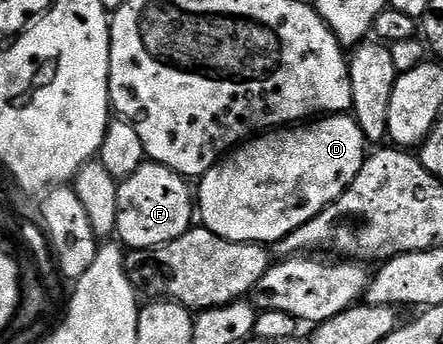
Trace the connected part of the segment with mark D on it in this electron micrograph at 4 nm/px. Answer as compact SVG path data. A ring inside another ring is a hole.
M340 115L325 116L308 124L281 128L248 139L200 179L199 190L197 186L197 212L200 221L203 220L208 233L233 243L269 246L294 232L283 242L284 255L287 256L309 252L312 251L309 249L319 246L329 246L331 231L343 218L336 201L366 167L369 156L367 149L369 144L358 121Z

